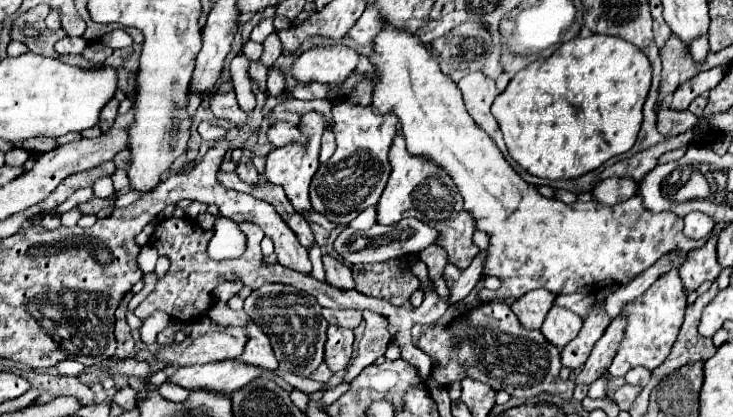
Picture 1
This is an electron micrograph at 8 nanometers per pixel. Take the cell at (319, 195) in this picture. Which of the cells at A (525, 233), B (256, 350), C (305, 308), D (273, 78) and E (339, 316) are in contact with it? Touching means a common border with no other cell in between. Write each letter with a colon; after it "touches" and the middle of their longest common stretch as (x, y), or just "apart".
A: touches (386, 111)
B: apart
C: apart
D: apart
E: apart

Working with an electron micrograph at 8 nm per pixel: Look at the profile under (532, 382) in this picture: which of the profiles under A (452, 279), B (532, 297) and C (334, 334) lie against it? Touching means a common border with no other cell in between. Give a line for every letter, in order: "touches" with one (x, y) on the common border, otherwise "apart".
A: touches (425, 352)
B: touches (521, 321)
C: apart

